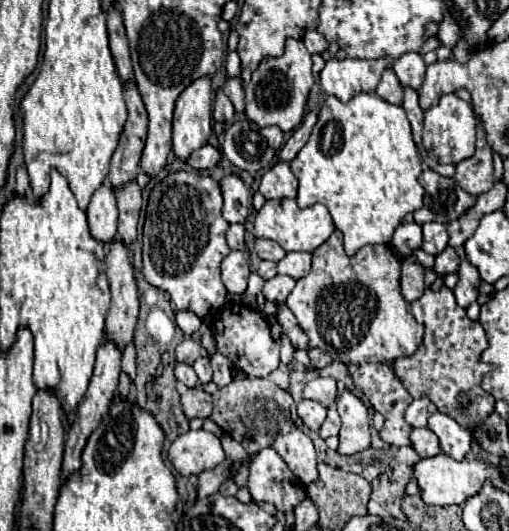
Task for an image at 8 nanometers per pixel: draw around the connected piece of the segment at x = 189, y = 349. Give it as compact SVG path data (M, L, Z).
M193 338L183 340L177 350L175 350L175 358L177 362L185 362L185 364L193 364L197 358L201 356L201 344Z

